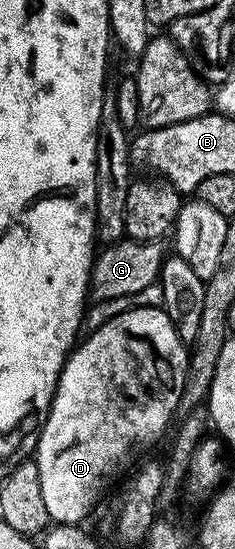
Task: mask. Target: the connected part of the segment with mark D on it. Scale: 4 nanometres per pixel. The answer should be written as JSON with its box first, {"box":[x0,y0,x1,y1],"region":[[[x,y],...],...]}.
{"box":[35,307,188,525],"region":[[[161,307],[155,309],[131,308],[125,313],[115,315],[115,319],[103,323],[103,327],[92,330],[88,336],[89,338],[86,341],[84,338],[74,348],[65,360],[64,367],[61,368],[61,374],[57,380],[57,389],[53,392],[53,401],[49,404],[49,411],[43,418],[45,426],[42,427],[41,438],[37,441],[35,460],[39,467],[39,487],[43,487],[43,504],[47,506],[47,515],[50,522],[58,525],[81,525],[84,522],[84,517],[92,511],[93,504],[100,499],[101,492],[136,459],[137,453],[143,452],[152,441],[157,441],[164,435],[169,421],[174,420],[176,404],[179,403],[180,392],[183,391],[184,375],[188,369],[187,345],[176,334],[171,319],[168,318]]]}

